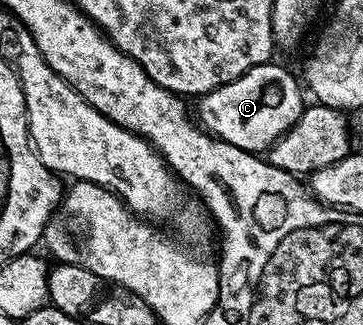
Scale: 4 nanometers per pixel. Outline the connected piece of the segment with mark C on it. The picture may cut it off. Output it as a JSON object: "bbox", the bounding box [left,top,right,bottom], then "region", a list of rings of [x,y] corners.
{"bbox":[197,61,303,153],"region":[[[277,61],[256,65],[236,81],[228,81],[201,96],[197,100],[197,122],[217,139],[236,145],[236,149],[251,153],[269,152],[270,146],[302,116],[303,88],[295,79]]]}

